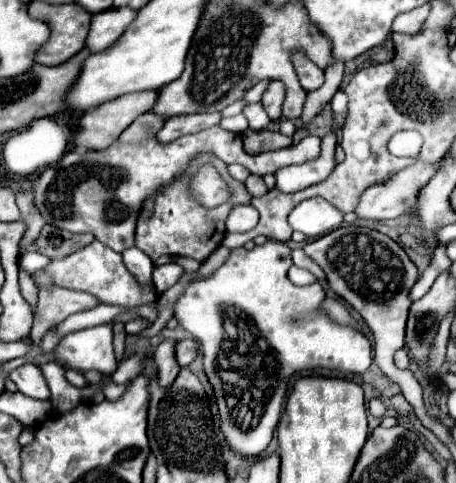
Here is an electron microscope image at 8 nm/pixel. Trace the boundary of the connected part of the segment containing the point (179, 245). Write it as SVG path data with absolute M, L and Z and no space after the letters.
M211 158L219 174L225 178L229 184L233 196L227 204L217 206L217 208L201 208L195 200L191 200L185 176L179 176L173 180L173 184L165 186L157 196L145 200L139 218L137 218L137 228L135 228L135 246L141 248L153 262L161 256L187 256L195 258L199 262L205 262L207 256L221 244L225 236L225 220L235 204L249 204L251 196L245 188L243 182L235 180L227 172L227 164L223 160Z

